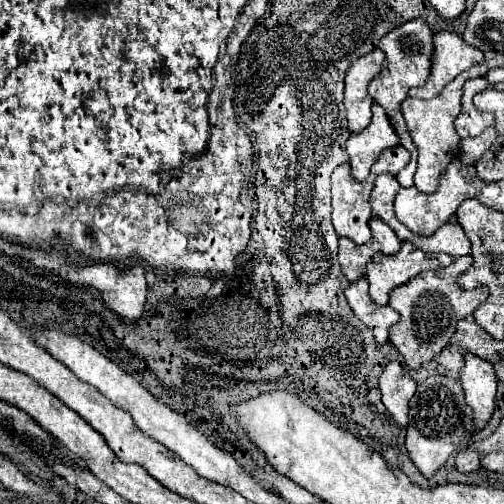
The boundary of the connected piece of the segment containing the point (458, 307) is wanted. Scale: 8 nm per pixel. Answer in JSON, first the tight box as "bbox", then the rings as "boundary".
{"bbox":[390,255,486,369],"boundary":[[[470,255],[456,257],[448,267],[436,271],[424,271],[400,285],[390,293],[390,307],[400,313],[400,321],[390,327],[390,343],[402,353],[406,365],[410,369],[422,369],[426,363],[434,361],[434,357],[448,345],[452,333],[456,331],[456,321],[472,315],[472,311],[486,301],[486,289],[462,291],[456,285],[456,277],[468,269],[472,263]]]}

